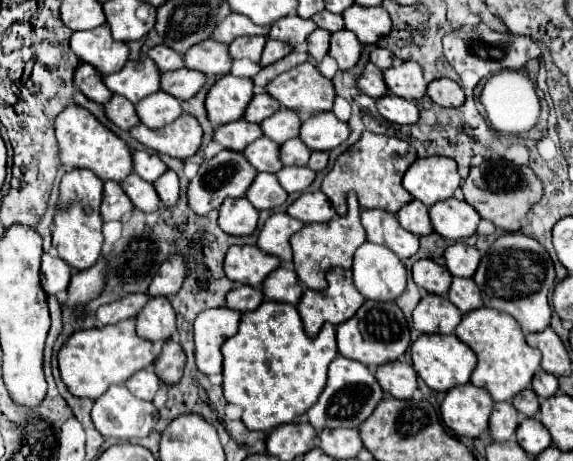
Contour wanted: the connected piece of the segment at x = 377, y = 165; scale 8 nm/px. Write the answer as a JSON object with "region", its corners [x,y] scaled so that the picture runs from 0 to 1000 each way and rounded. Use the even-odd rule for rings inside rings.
{"region":[[[635,286],[632,299],[607,330],[600,330],[586,347],[583,364],[569,377],[562,395],[562,416],[576,430],[579,447],[593,469],[604,464],[604,421],[611,412],[625,421],[628,447],[663,451],[691,464],[705,443],[719,434],[719,421],[709,416],[702,403],[702,382],[723,347],[726,347],[726,325],[712,308],[698,299],[677,299],[667,291]]]}

